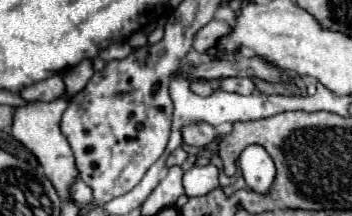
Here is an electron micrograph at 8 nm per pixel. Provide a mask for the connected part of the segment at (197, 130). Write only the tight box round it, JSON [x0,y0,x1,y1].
[181,122,217,148]

